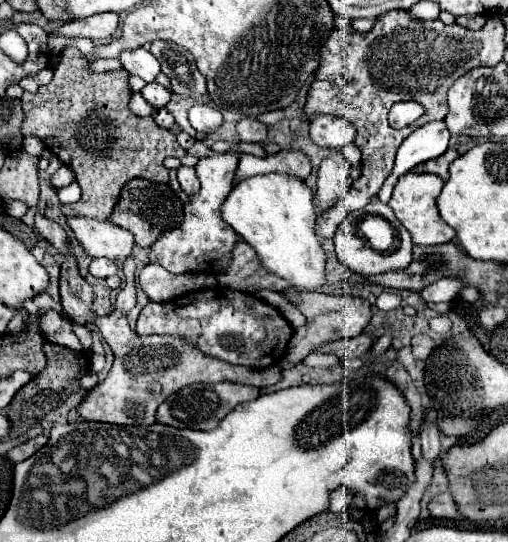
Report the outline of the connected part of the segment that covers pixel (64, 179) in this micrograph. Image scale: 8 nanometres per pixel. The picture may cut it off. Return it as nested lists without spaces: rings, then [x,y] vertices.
[[[62,166],[62,168],[58,168],[54,174],[52,174],[52,186],[54,188],[64,188],[64,186],[68,186],[68,184],[72,184],[74,182],[74,174],[72,174],[72,170],[68,168],[68,166]]]

